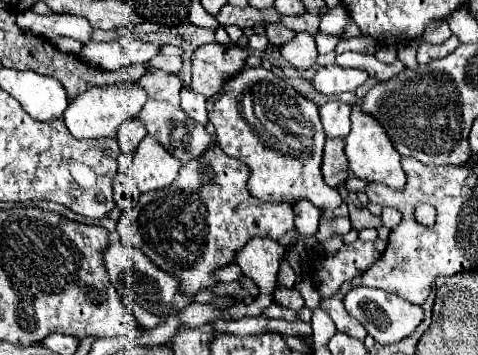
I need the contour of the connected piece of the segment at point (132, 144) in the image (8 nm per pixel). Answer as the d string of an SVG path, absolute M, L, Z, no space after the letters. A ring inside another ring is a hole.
M129 120L127 124L123 124L123 128L119 128L119 146L121 146L121 152L123 154L133 154L139 146L139 142L147 136L147 130L143 128L143 122L141 120Z

